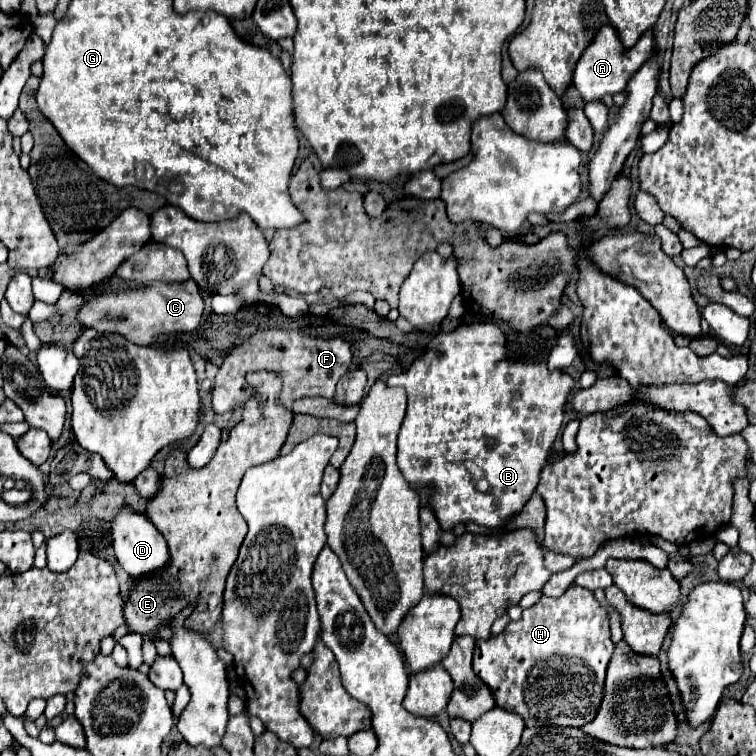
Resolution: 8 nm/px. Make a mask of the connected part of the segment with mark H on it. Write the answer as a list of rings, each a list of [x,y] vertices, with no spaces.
[[[573,583],[561,597],[543,595],[533,607],[523,609],[521,619],[511,621],[503,633],[489,637],[489,641],[477,641],[473,669],[493,689],[497,707],[519,715],[527,727],[581,727],[593,719],[601,703],[605,669],[613,649],[607,611],[595,601],[593,591]]]

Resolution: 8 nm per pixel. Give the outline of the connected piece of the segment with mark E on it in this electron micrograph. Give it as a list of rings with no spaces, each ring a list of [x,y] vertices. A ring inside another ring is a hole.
[[[253,373],[251,379],[257,379],[257,395],[245,405],[243,419],[229,431],[227,443],[219,445],[205,467],[193,469],[181,449],[173,449],[165,457],[165,473],[159,491],[147,501],[145,513],[169,545],[169,563],[141,581],[131,579],[131,589],[123,603],[125,627],[129,633],[151,637],[171,629],[171,617],[175,617],[187,601],[197,603],[197,609],[193,609],[185,623],[201,635],[209,635],[221,617],[225,579],[247,533],[247,523],[235,507],[239,481],[249,467],[273,461],[279,455],[293,419],[289,409],[275,405],[281,381],[273,373]]]

